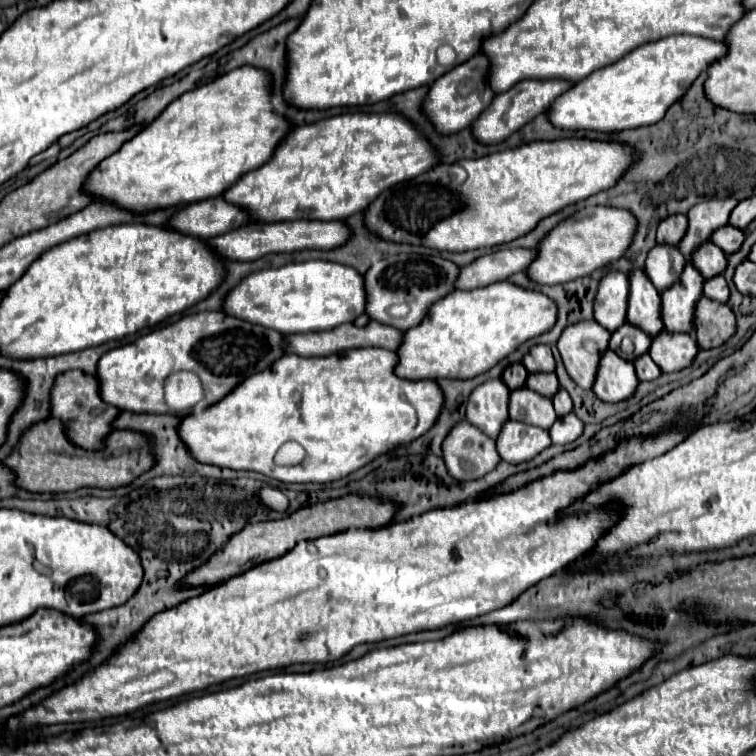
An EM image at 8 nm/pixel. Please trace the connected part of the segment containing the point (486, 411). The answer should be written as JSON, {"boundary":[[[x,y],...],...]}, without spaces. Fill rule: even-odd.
{"boundary":[[[500,379],[486,381],[468,399],[466,419],[490,439],[498,439],[504,423],[510,419],[508,399],[510,389]]]}

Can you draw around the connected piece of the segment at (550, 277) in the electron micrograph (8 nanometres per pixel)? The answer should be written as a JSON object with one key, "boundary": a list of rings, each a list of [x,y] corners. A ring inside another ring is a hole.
{"boundary":[[[584,207],[576,211],[572,217],[562,221],[558,227],[554,227],[546,239],[538,247],[538,257],[536,261],[528,267],[528,275],[540,283],[540,285],[558,285],[558,283],[568,283],[580,277],[592,275],[596,269],[602,269],[618,259],[622,259],[628,251],[628,247],[634,241],[638,229],[638,219],[628,211],[628,209],[618,209],[618,207]]]}

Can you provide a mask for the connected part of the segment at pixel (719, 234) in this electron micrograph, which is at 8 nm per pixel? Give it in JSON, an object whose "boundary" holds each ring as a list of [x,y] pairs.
{"boundary":[[[724,225],[724,227],[720,227],[720,229],[712,235],[712,243],[718,245],[726,255],[736,253],[736,251],[742,247],[744,239],[746,239],[744,231],[742,231],[742,229],[736,229],[736,227],[732,227],[732,225]]]}

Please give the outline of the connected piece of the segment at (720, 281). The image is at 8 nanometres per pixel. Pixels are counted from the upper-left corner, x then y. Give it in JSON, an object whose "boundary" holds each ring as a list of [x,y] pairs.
{"boundary":[[[724,275],[706,279],[706,283],[704,283],[704,295],[706,295],[708,299],[712,299],[712,301],[728,303],[728,299],[730,299],[730,289],[728,289],[728,283],[726,283]]]}

